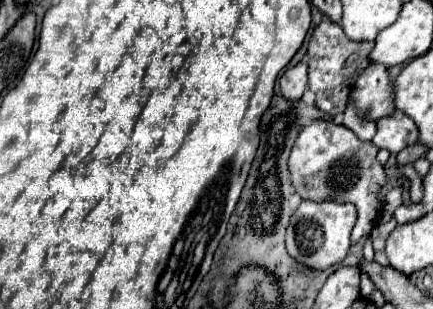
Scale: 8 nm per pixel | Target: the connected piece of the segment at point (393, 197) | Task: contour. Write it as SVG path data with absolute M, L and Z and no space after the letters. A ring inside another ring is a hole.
M393 187L385 197L385 211L393 213L403 203L403 187Z

